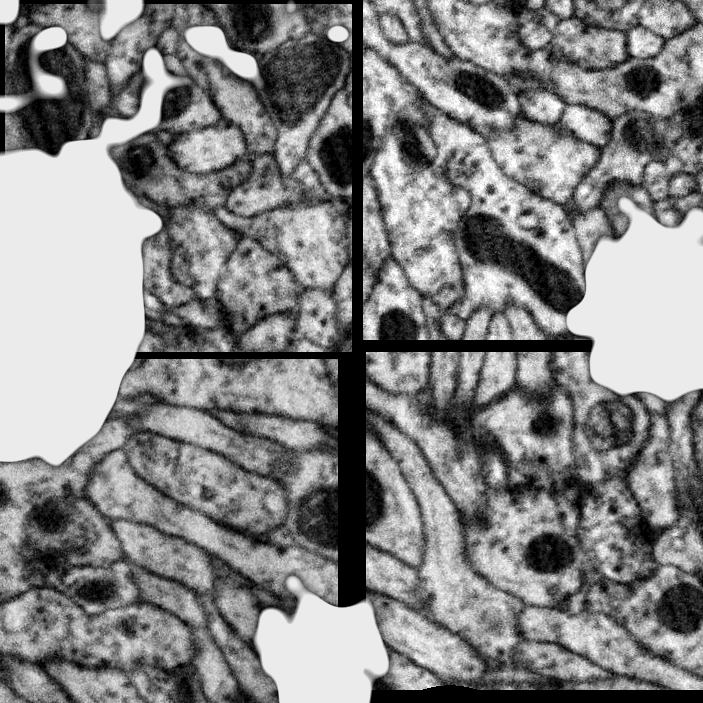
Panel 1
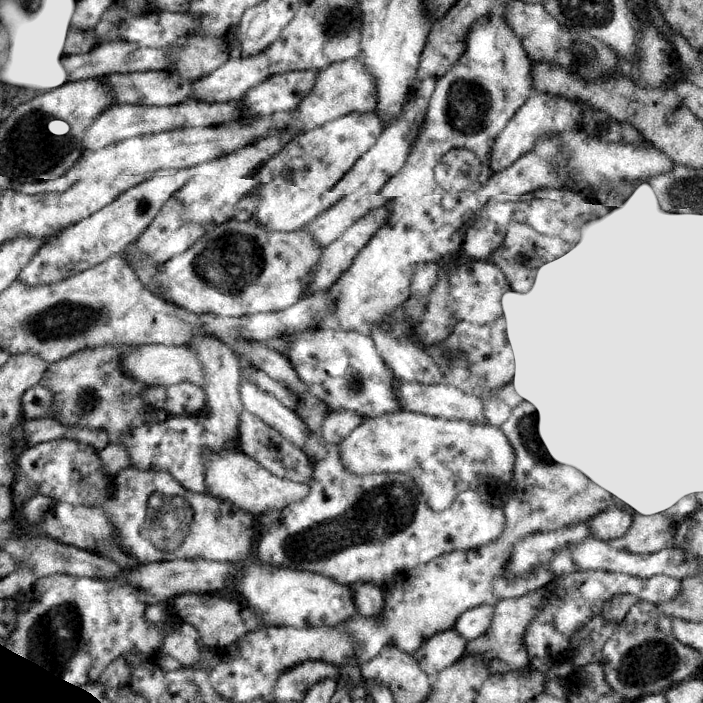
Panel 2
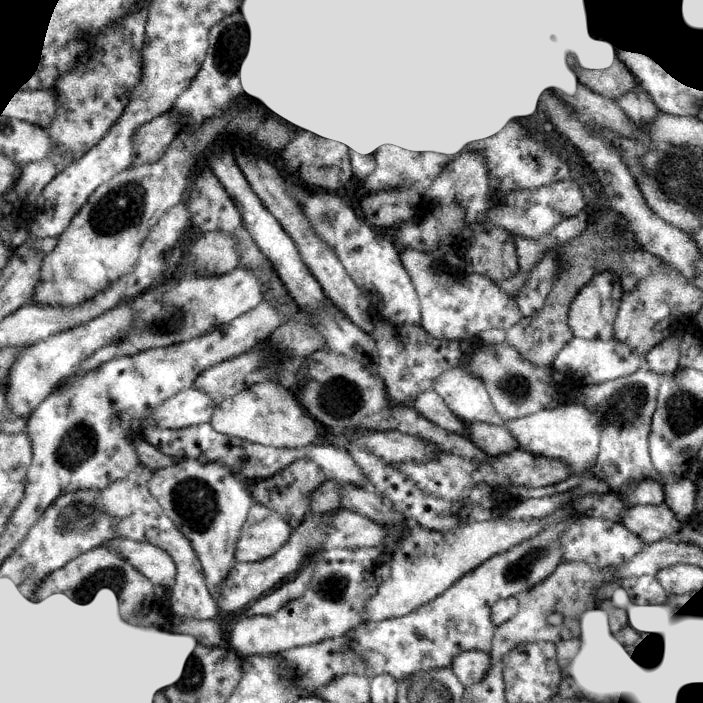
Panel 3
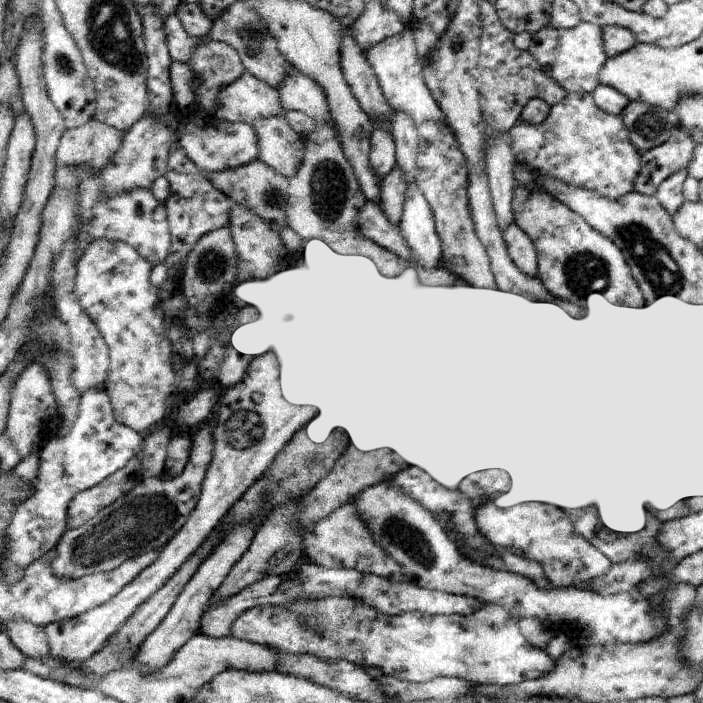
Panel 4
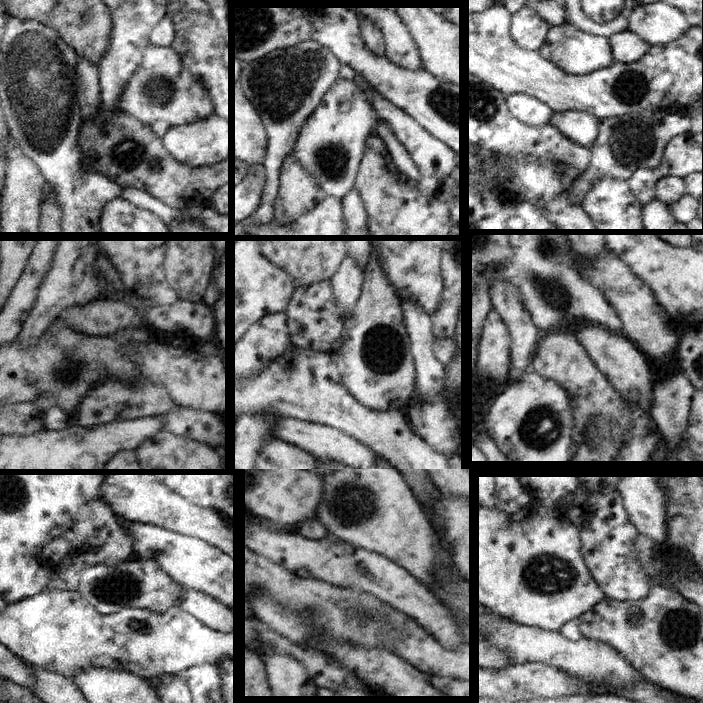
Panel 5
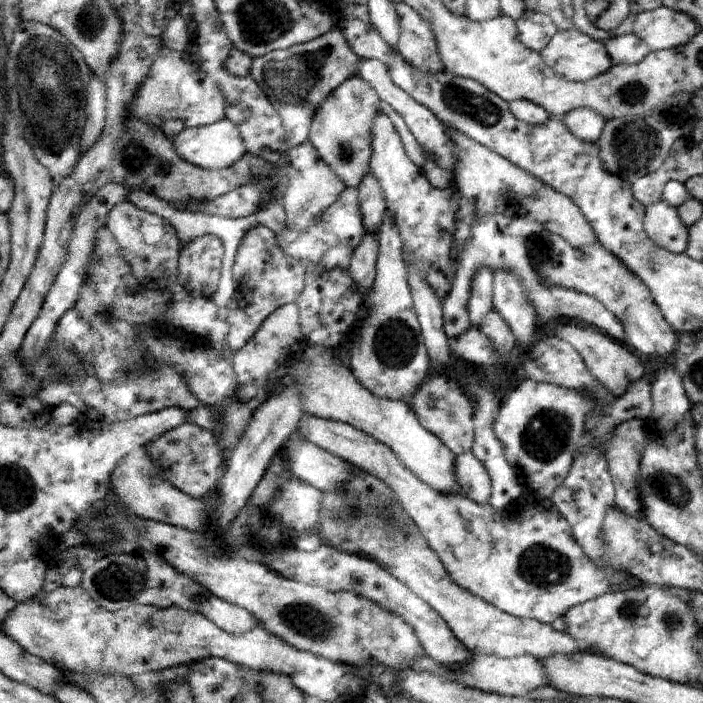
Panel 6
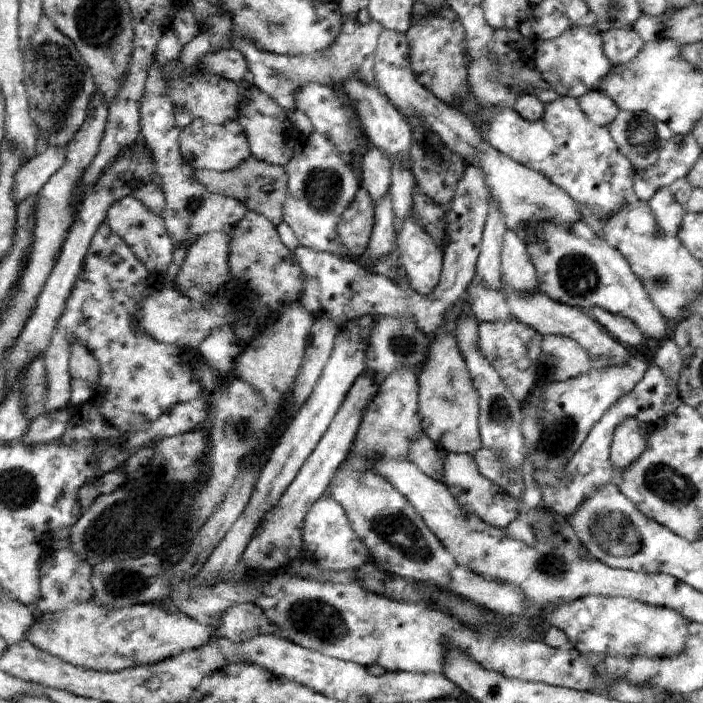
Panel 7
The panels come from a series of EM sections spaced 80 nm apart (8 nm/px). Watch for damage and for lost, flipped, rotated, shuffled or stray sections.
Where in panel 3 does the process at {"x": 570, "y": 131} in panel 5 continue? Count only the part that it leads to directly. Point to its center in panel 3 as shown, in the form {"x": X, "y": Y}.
{"x": 472, "y": 666}

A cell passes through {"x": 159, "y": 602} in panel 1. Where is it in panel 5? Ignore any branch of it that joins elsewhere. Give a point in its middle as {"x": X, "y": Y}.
{"x": 213, "y": 613}

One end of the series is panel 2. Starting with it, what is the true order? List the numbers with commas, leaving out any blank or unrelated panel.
2, 1, 5, 6, 3, 7, 4

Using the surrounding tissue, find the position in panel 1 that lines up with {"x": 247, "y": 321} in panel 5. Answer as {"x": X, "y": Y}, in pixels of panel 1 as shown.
{"x": 259, "y": 319}

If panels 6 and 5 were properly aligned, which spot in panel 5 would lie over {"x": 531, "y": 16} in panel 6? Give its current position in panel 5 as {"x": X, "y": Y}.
{"x": 530, "y": 10}

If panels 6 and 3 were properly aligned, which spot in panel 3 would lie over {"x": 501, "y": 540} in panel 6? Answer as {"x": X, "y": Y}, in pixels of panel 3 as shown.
{"x": 119, "y": 413}

